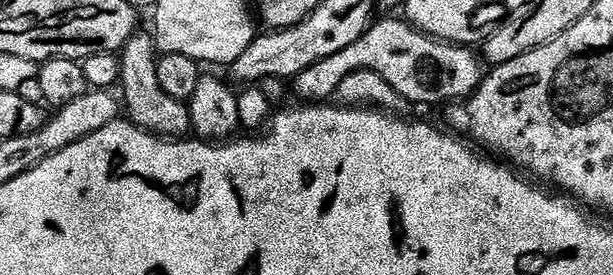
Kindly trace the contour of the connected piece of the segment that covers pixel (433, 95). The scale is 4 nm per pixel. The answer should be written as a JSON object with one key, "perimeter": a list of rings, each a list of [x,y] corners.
{"perimeter":[[[381,17],[369,26],[367,33],[355,41],[355,45],[347,45],[343,53],[335,53],[327,57],[311,69],[303,69],[291,87],[298,95],[298,100],[309,105],[321,105],[336,96],[339,85],[351,73],[370,71],[379,73],[395,93],[399,93],[411,105],[417,103],[445,103],[452,105],[458,101],[468,100],[475,94],[487,74],[487,64],[480,54],[472,50],[472,46],[463,43],[444,43],[441,39],[432,39],[424,35],[412,23],[404,18]]]}

